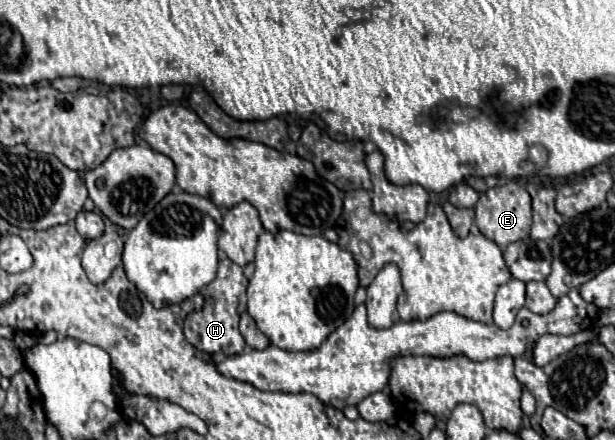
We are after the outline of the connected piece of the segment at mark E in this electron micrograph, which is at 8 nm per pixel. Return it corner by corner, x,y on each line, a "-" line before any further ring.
515,181
481,193
479,201
475,205
475,225
487,239
495,241
501,247
529,237
529,229
531,229
531,197
529,197
529,193

